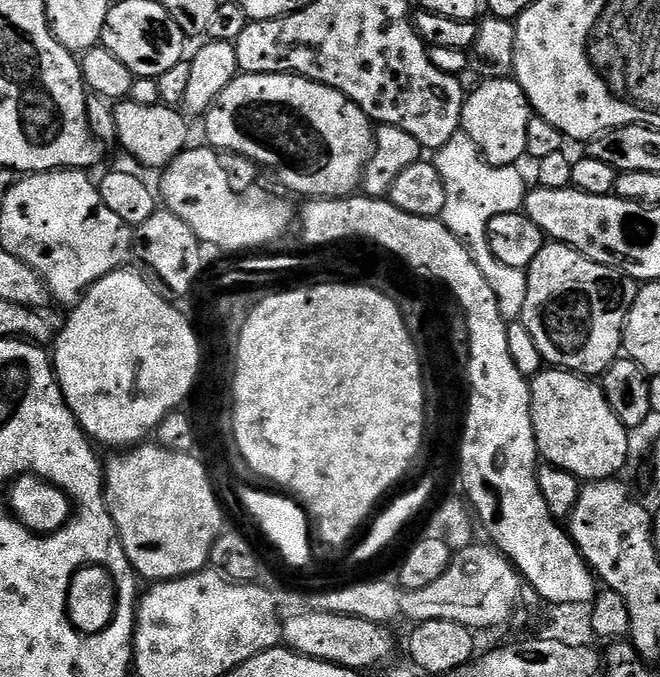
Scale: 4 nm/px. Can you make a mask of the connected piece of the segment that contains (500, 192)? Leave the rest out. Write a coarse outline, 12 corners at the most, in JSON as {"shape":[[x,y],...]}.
{"shape":[[466,138],[435,149],[439,219],[502,289],[500,315],[519,321],[525,269],[502,266],[490,218],[526,195],[515,167],[485,163]]}

